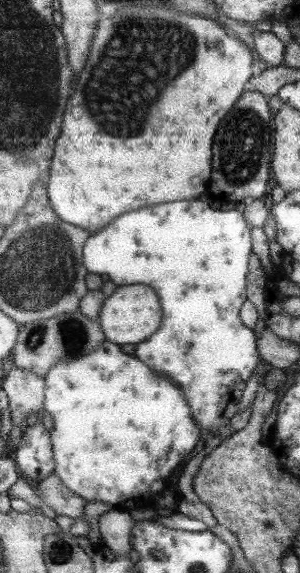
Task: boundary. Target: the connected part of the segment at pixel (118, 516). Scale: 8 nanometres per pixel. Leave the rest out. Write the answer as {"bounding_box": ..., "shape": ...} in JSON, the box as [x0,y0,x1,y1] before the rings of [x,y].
{"bounding_box":[99,509,134,557],"shape":[[[113,509],[99,519],[99,530],[102,542],[112,555],[118,557],[133,554],[131,547],[134,519],[129,511]]]}

